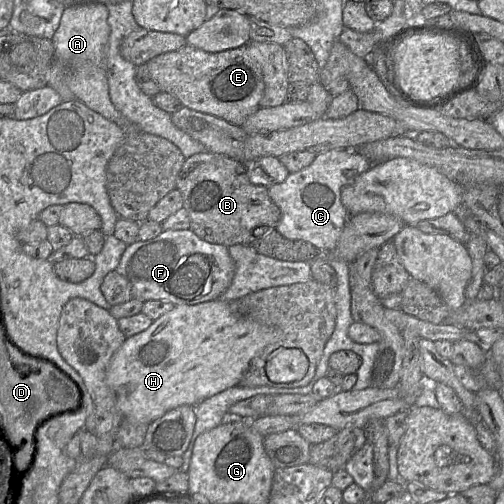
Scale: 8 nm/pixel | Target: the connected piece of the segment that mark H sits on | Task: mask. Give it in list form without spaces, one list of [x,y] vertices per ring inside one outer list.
[[[218,298],[195,305],[175,305],[172,310],[154,320],[146,330],[125,339],[109,361],[106,381],[123,419],[151,423],[171,409],[182,405],[195,406],[237,386],[251,360],[267,345],[279,340],[279,331],[238,315],[233,302]]]

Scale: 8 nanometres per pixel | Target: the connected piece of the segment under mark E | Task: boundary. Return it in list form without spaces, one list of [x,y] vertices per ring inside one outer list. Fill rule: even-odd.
[[[186,44],[150,59],[147,68],[160,91],[175,96],[182,106],[221,118],[240,126],[260,108],[264,93],[261,67],[247,45],[206,52]]]

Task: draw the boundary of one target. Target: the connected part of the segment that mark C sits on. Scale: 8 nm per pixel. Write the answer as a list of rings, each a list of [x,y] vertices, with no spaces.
[[[332,149],[316,154],[309,166],[289,173],[282,183],[267,188],[281,213],[274,229],[289,240],[310,243],[319,253],[331,253],[350,217],[341,202],[341,189],[371,166],[371,162],[355,150]]]

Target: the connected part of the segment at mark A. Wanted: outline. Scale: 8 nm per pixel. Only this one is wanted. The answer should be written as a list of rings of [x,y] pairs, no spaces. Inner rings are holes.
[[[90,2],[65,7],[51,40],[55,57],[68,68],[68,86],[75,99],[129,131],[133,128],[111,103],[108,91],[105,60],[110,28],[107,19],[108,7],[103,3]]]

